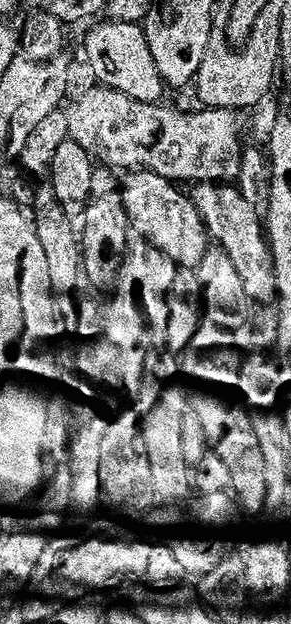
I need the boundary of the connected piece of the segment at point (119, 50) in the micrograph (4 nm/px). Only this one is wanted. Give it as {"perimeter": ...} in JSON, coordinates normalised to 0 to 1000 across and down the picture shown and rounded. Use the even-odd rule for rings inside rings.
{"perimeter":[[[357,30],[330,38],[313,42],[320,46],[289,66],[289,85],[302,90],[302,104],[316,109],[320,120],[344,128],[333,131],[347,138],[447,152],[447,159],[560,163],[570,138],[529,101],[529,88],[515,88],[515,69],[502,69],[491,45],[447,34],[381,30]]]}

